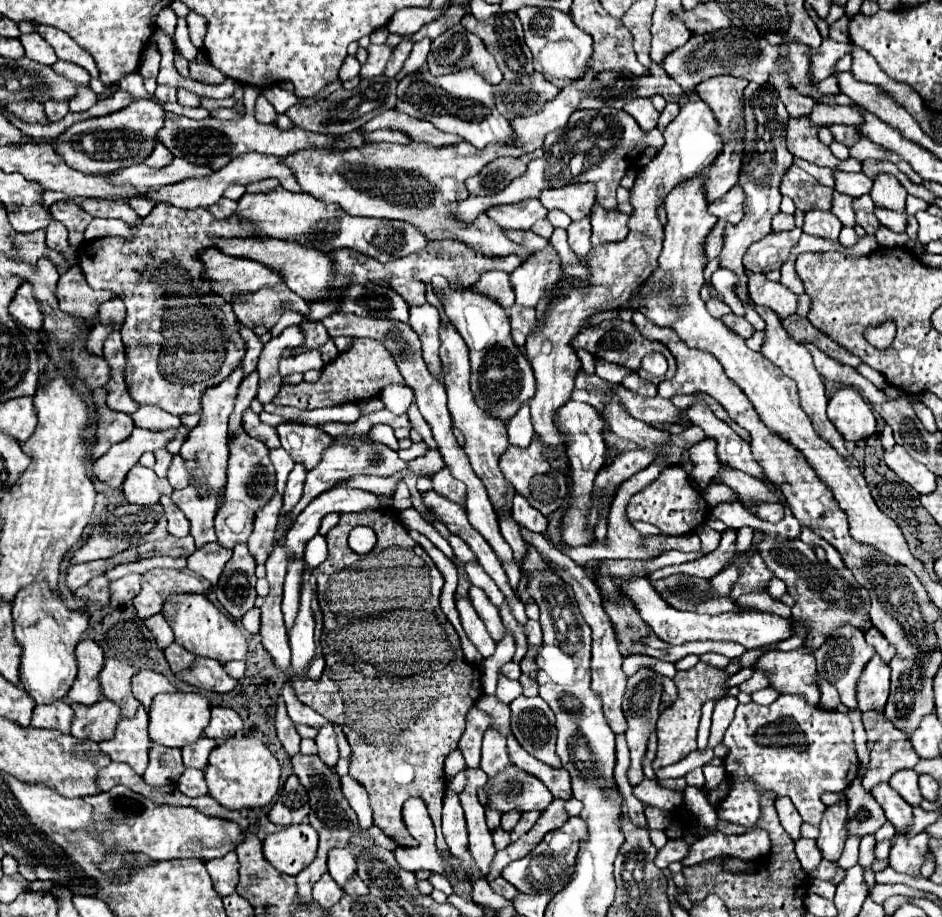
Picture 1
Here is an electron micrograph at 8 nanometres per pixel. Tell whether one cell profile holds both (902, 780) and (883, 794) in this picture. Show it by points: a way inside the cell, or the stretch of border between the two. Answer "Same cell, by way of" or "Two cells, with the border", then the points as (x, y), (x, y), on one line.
Two cells, with the border (889, 781), (890, 786), (913, 807)

